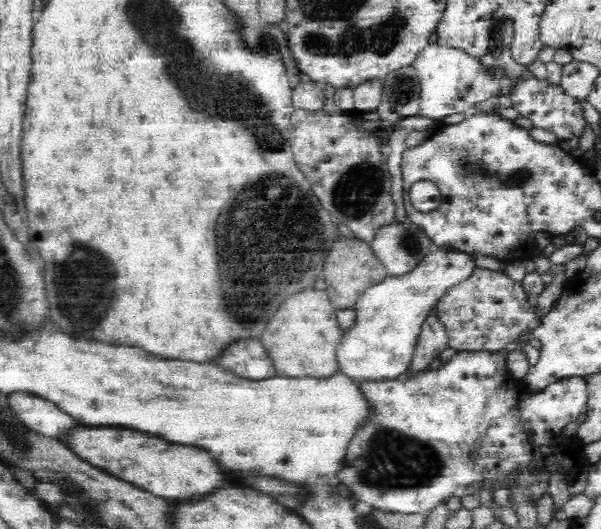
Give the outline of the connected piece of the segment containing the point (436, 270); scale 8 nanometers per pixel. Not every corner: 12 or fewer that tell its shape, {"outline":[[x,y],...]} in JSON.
{"outline":[[433,247],[365,289],[336,345],[354,381],[399,378],[428,311],[475,267]]}

